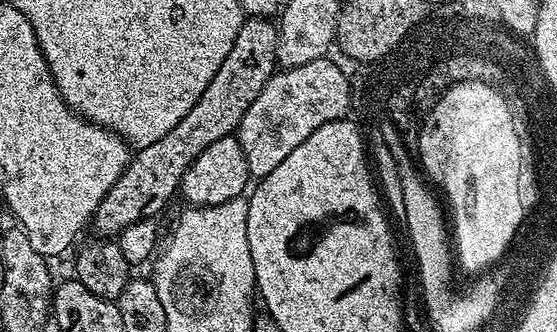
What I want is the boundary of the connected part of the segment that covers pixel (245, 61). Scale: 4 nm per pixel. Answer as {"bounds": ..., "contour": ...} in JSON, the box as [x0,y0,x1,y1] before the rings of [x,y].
{"bounds":[90,17,277,235],"contour":[[[267,17],[241,20],[238,39],[234,39],[230,55],[226,55],[222,67],[218,67],[218,75],[210,79],[210,87],[202,91],[202,99],[198,99],[198,103],[186,111],[186,119],[182,119],[178,127],[170,127],[162,139],[135,150],[118,183],[106,191],[90,222],[91,228],[100,232],[97,234],[119,235],[123,229],[130,227],[130,223],[138,223],[147,217],[155,218],[156,213],[167,207],[168,200],[177,196],[180,181],[190,163],[198,159],[198,155],[202,155],[210,143],[218,143],[218,139],[231,137],[239,130],[246,107],[258,99],[258,91],[262,91],[272,74],[277,72],[276,30],[277,26]]]}

